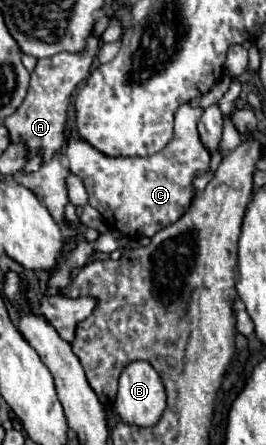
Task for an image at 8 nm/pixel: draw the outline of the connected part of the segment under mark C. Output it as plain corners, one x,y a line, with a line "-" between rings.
181,105
175,113
173,139
151,157
107,157
81,139
75,127
69,129
65,147
69,169
83,181
89,205
103,215
109,229
119,231
129,239
153,237
189,209
195,199
193,179
209,169
209,151
203,147
197,133
201,113
201,109

